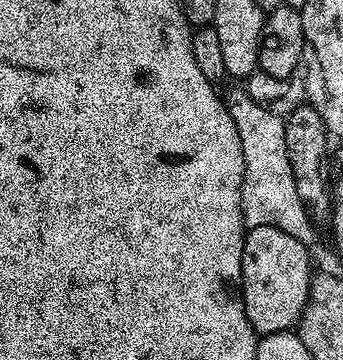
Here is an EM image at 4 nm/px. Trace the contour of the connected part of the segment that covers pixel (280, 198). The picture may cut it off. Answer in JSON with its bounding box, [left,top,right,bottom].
[223,88,317,246]

